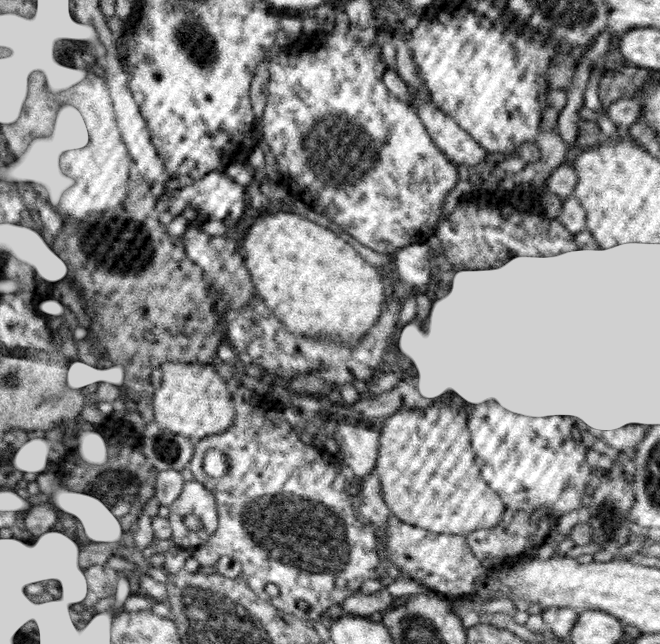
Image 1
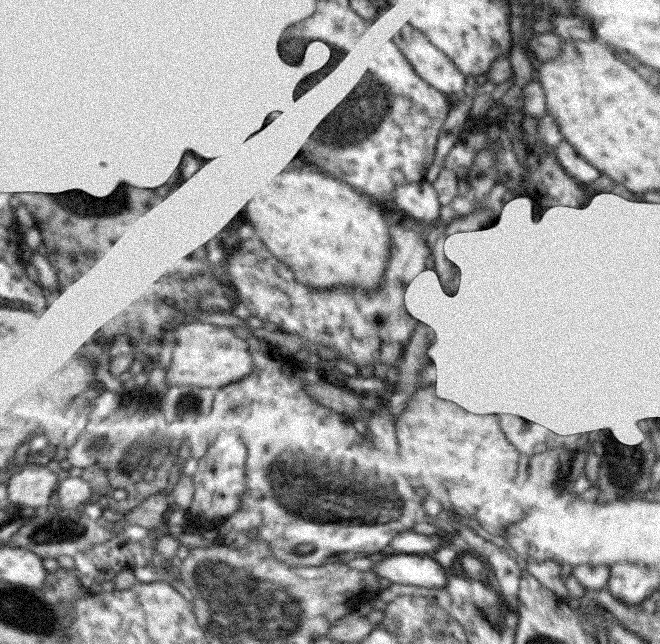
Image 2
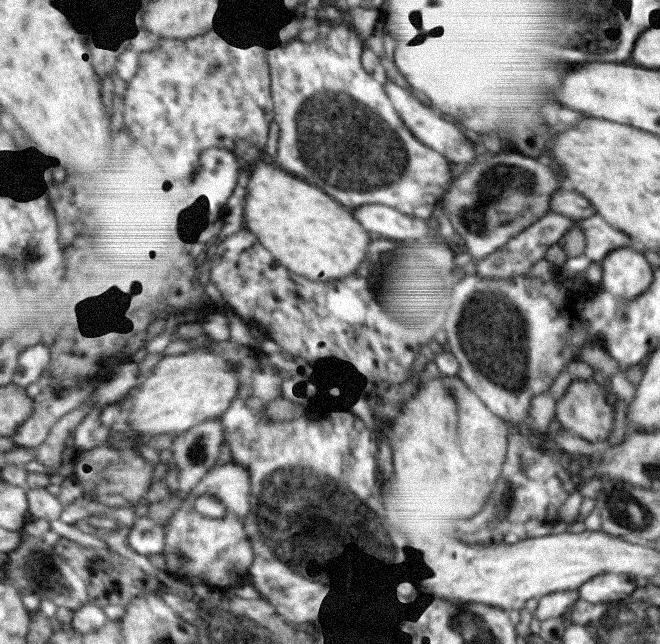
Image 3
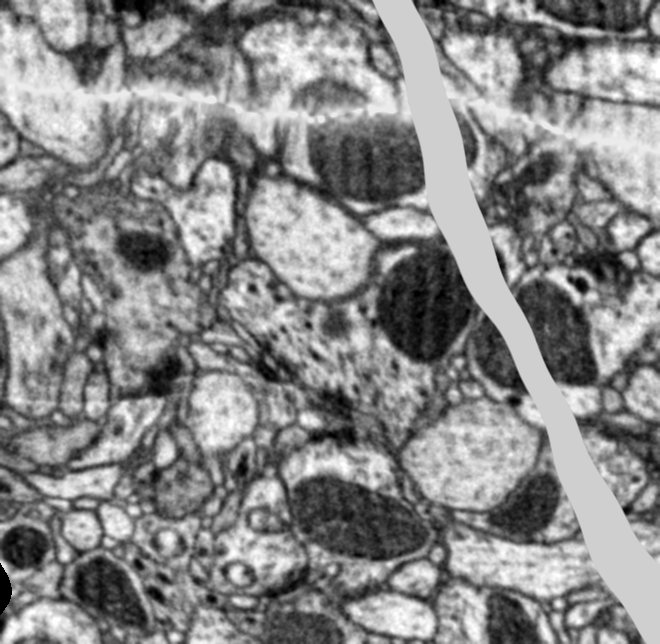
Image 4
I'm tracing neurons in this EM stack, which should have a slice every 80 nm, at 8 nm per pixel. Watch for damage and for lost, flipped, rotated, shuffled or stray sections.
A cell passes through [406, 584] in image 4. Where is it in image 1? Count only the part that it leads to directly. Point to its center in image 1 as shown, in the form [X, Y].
[360, 605]

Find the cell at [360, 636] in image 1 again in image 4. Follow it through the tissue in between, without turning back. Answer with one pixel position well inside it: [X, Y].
[386, 612]

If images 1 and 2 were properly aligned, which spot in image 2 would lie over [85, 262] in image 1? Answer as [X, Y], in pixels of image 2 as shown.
[57, 204]

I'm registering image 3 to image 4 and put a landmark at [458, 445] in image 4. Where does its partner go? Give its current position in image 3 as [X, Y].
[435, 427]

